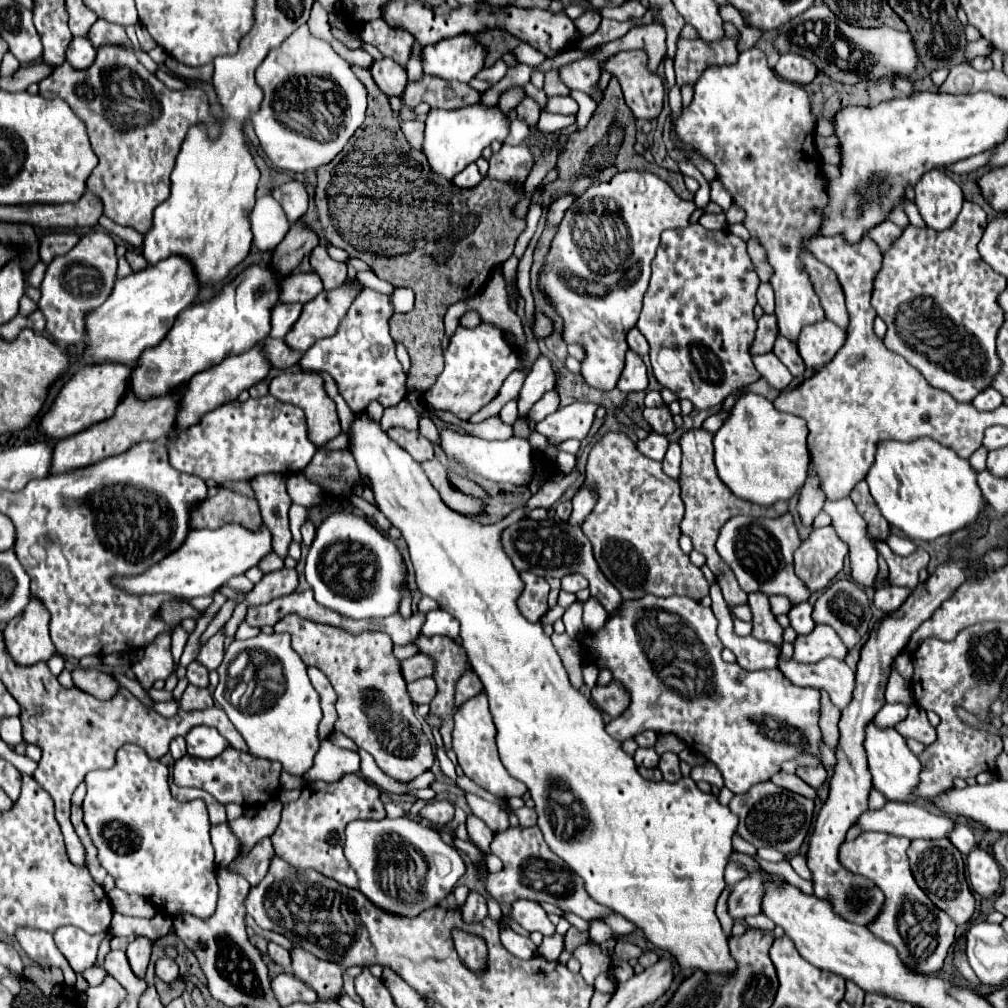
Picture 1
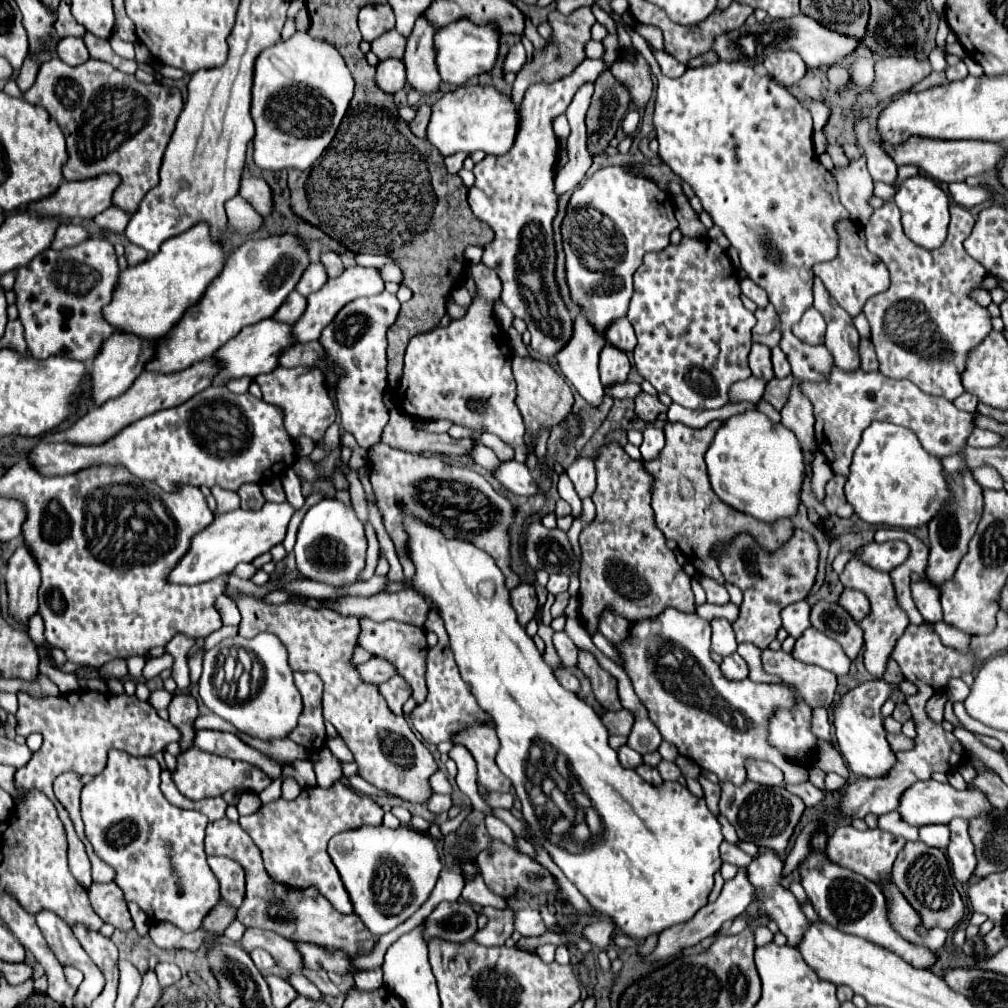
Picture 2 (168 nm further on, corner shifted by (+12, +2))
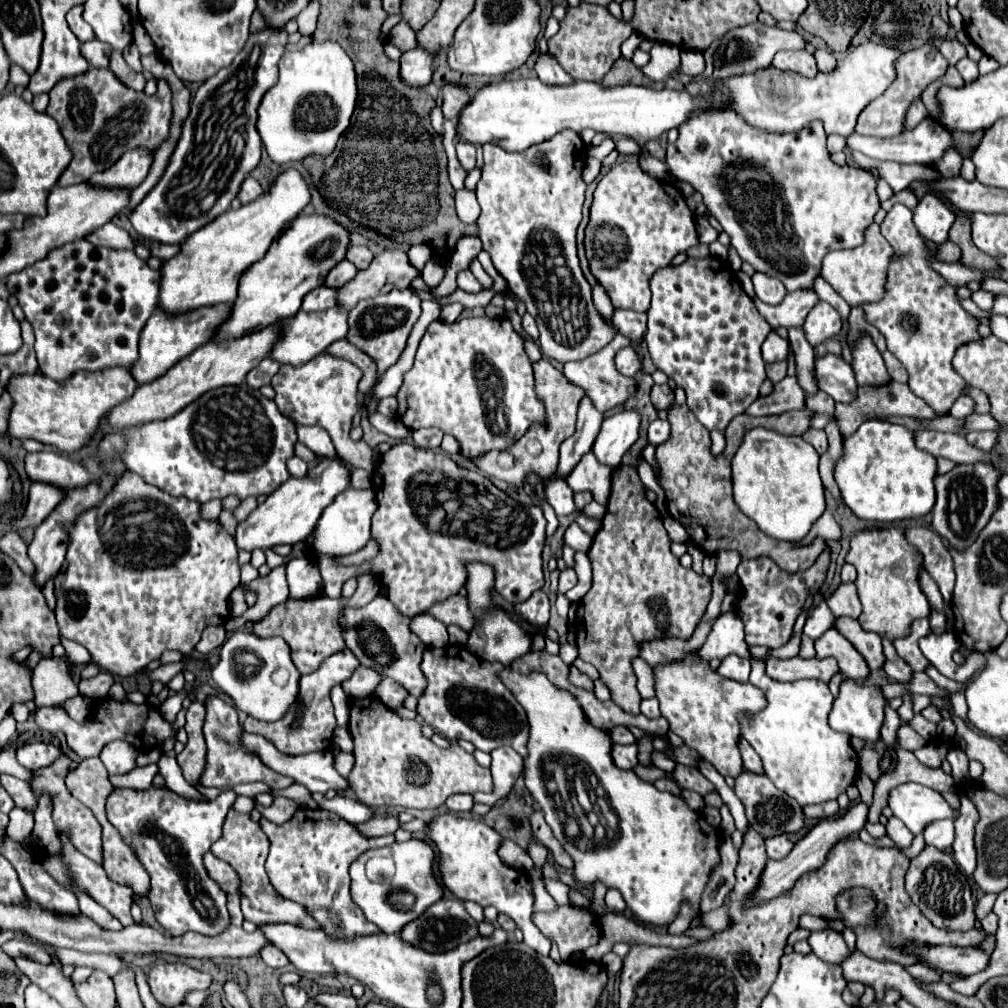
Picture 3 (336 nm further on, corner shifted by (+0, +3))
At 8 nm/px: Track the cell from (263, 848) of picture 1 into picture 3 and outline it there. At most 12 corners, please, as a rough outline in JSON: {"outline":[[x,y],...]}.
{"outline":[[203,856],[207,872],[227,894],[233,924],[243,924],[241,882],[231,864]]}

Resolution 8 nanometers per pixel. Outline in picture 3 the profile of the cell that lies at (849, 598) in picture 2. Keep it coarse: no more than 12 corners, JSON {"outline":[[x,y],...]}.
{"outline":[[841,584],[827,600],[831,612],[859,618],[855,584]]}

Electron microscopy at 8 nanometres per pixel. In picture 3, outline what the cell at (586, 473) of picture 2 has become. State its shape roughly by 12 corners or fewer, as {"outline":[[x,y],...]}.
{"outline":[[639,414],[603,420],[593,444],[601,464],[617,468],[639,436]]}

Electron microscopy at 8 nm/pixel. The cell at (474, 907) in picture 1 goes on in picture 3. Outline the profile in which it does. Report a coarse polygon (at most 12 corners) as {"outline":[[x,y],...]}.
{"outline":[[443,898],[401,936],[425,952],[447,952],[479,936],[457,898]]}

